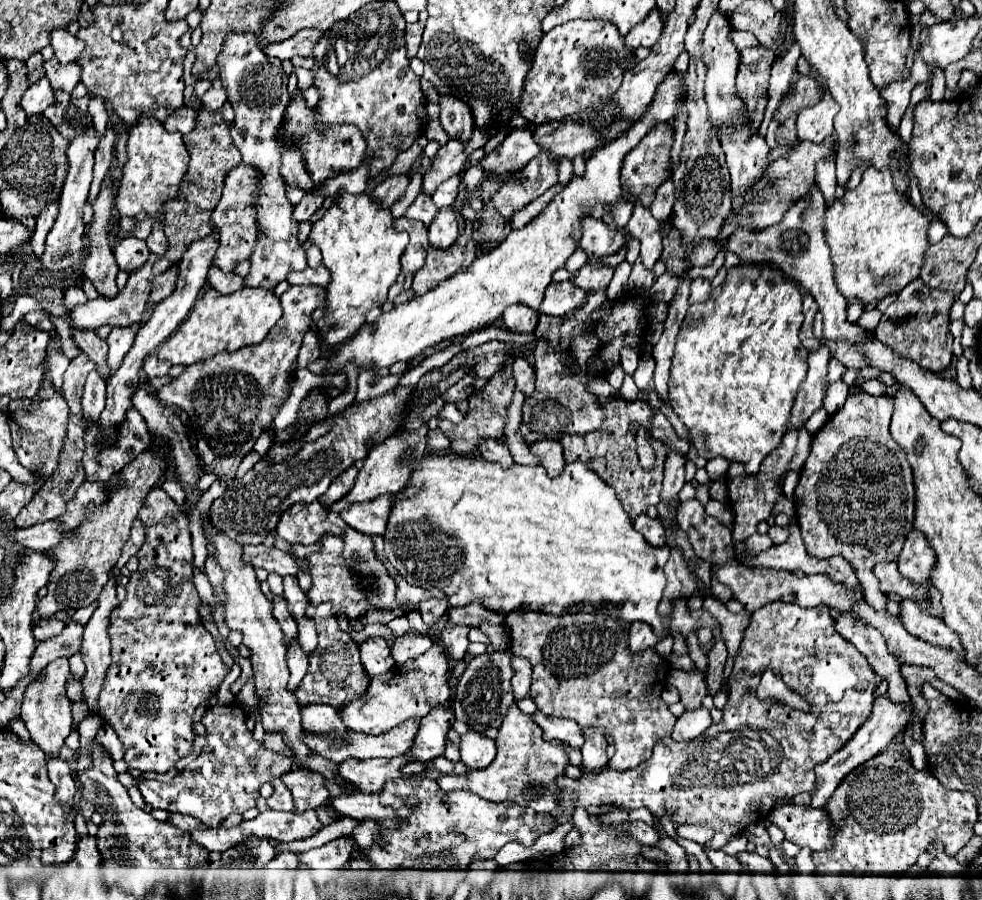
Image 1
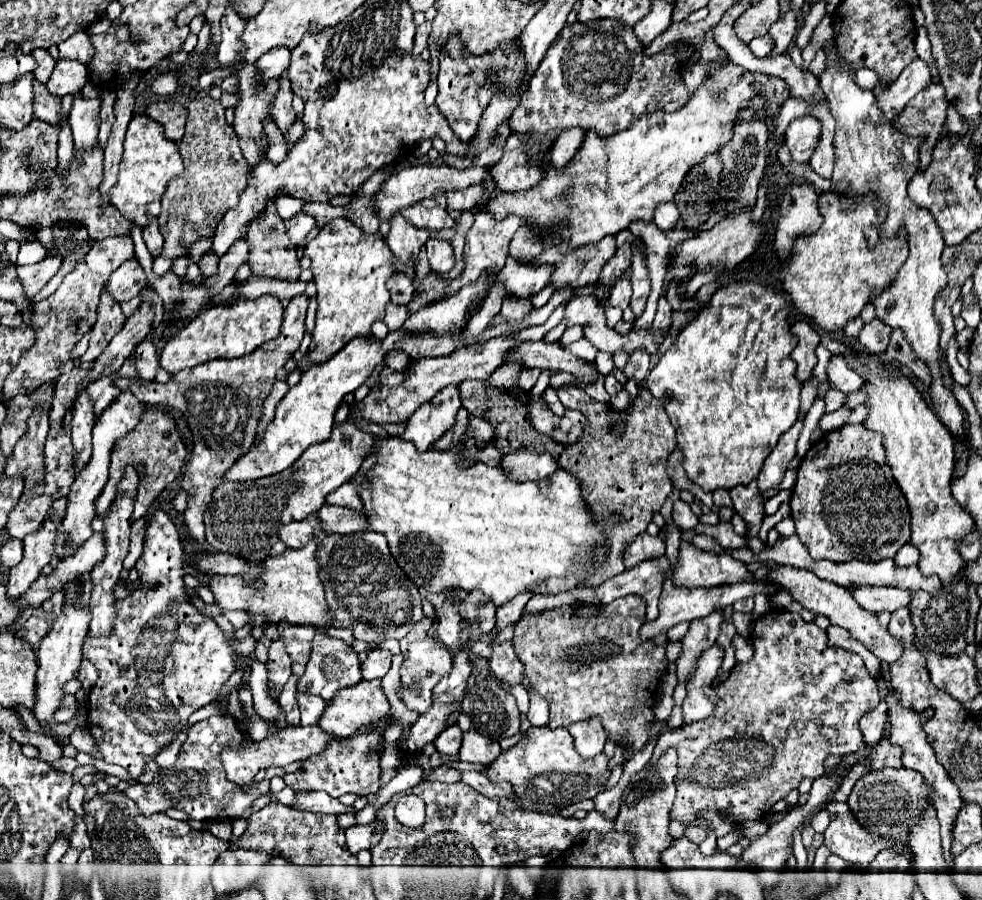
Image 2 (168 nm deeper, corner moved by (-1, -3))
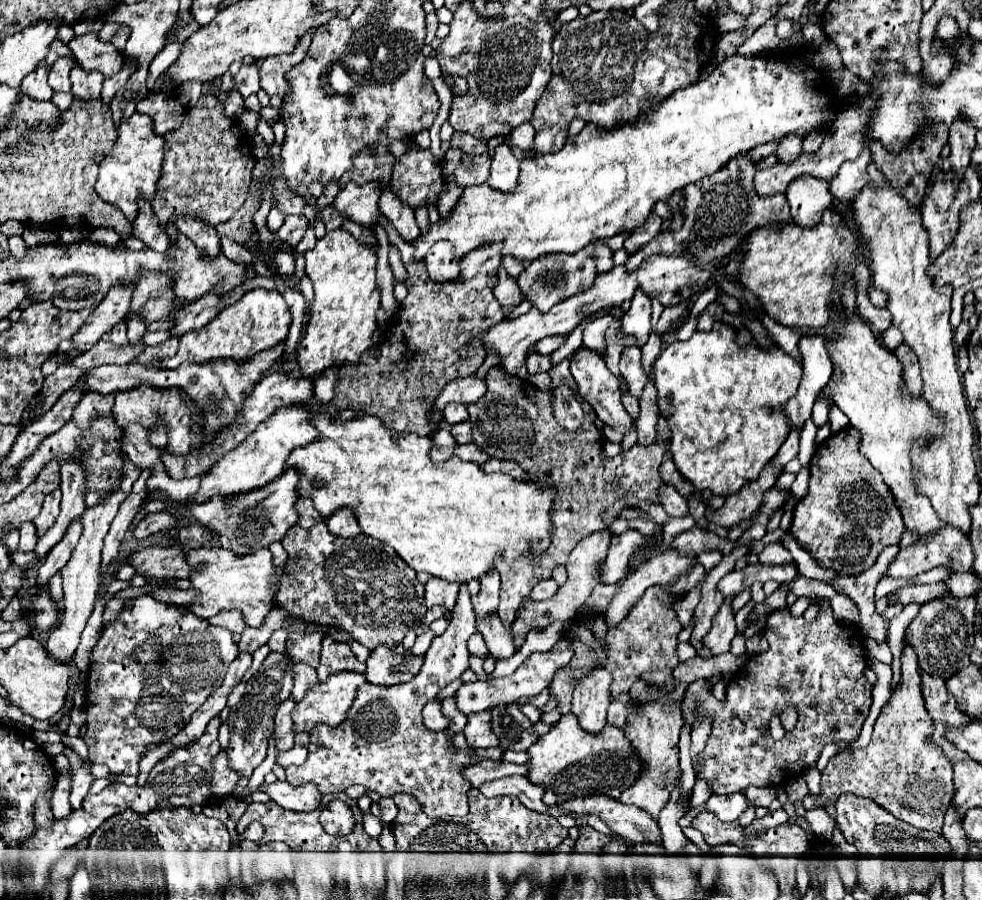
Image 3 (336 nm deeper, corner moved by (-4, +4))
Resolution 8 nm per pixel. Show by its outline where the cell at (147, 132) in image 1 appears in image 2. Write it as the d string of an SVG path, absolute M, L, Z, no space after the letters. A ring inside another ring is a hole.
M133 116L125 134L125 152L119 168L119 180L111 188L111 204L131 222L147 226L147 220L159 216L161 198L171 178L183 174L183 158L179 156L179 144L163 136L159 126L149 116Z

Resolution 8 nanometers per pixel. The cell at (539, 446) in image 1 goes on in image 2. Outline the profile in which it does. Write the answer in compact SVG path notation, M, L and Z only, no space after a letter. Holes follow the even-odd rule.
M519 448L519 452L511 452L503 456L501 468L515 482L527 482L527 480L539 482L541 492L547 492L549 478L559 470L555 458L549 452L535 454L529 452L527 448Z

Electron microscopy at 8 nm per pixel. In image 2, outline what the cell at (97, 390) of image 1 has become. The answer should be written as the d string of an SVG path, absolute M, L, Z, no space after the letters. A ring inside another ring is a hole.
M87 388L77 396L73 406L73 446L77 452L77 472L89 462L91 458L91 430L95 424L95 406L91 404L91 396L87 396Z

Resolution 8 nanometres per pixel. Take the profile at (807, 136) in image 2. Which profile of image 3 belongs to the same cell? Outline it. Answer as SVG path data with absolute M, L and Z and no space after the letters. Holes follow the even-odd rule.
M786 135L782 139L778 139L778 147L776 147L776 157L780 163L790 163L796 161L802 153L802 139L796 135Z

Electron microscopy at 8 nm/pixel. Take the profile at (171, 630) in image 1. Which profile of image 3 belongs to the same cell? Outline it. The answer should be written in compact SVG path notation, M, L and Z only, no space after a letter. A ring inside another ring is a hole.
M150 595L130 599L120 617L106 625L90 655L90 673L86 687L86 735L88 757L92 763L108 765L116 775L138 775L138 763L144 753L176 735L186 727L192 713L202 707L206 697L222 683L226 669L238 655L232 633L214 627L192 613L182 615L176 605L158 603Z

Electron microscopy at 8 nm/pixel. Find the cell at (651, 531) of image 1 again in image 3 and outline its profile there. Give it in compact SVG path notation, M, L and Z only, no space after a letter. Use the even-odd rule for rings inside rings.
M624 531L622 535L610 537L608 555L600 567L600 583L618 583L628 575L628 563L634 551L648 543L648 537L638 531Z

